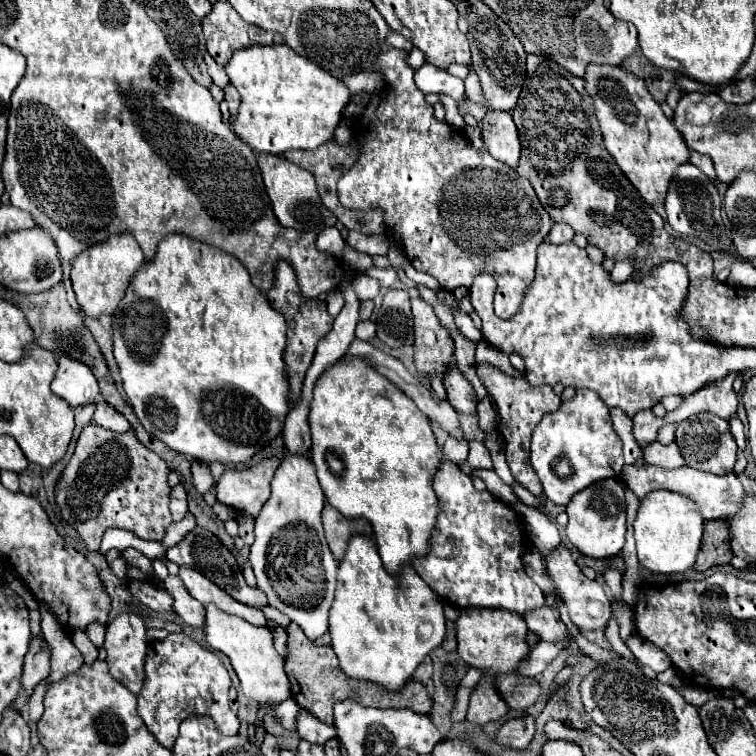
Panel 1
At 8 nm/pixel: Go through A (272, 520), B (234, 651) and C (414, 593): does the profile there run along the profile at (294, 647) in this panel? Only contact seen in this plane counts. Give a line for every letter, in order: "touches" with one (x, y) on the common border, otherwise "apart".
A: touches (302, 631)
B: touches (287, 677)
C: touches (337, 661)

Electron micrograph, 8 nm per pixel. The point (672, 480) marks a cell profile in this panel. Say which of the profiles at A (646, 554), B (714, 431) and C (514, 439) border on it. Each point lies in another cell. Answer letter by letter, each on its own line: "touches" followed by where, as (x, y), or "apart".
A: touches (680, 494)
B: touches (706, 471)
C: apart

